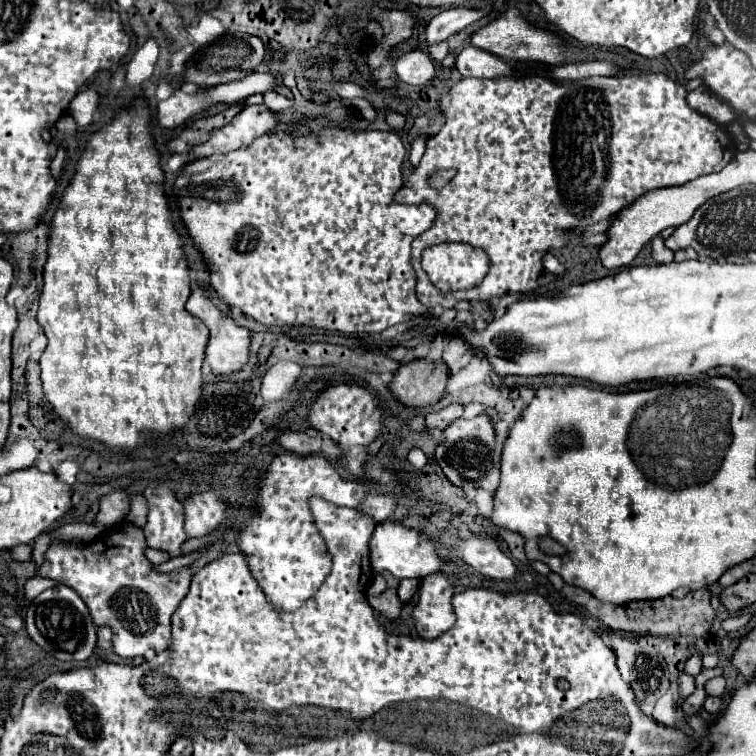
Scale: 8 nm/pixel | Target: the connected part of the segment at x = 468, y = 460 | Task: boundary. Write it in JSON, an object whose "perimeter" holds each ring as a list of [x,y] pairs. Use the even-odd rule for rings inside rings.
{"perimeter":[[[478,415],[474,419],[456,419],[444,429],[444,441],[436,447],[436,463],[442,467],[448,481],[466,493],[474,493],[480,481],[492,469],[494,453],[494,427],[488,415]]]}

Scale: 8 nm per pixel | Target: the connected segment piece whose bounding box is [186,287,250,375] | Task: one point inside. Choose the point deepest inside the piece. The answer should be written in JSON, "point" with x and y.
{"point":[227,351]}

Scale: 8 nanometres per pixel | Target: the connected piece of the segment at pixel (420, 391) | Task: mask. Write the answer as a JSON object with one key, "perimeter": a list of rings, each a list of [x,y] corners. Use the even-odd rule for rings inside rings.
{"perimeter":[[[412,359],[400,365],[390,389],[404,405],[426,407],[438,403],[446,393],[448,379],[450,371],[444,361],[432,363],[426,359]]]}

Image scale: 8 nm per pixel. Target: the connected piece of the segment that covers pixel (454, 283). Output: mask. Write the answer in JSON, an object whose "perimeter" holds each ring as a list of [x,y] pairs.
{"perimeter":[[[462,243],[434,245],[422,255],[422,269],[444,293],[472,289],[478,281],[482,281],[482,277],[486,277],[490,269],[488,265],[490,259],[482,253],[482,249]]]}

